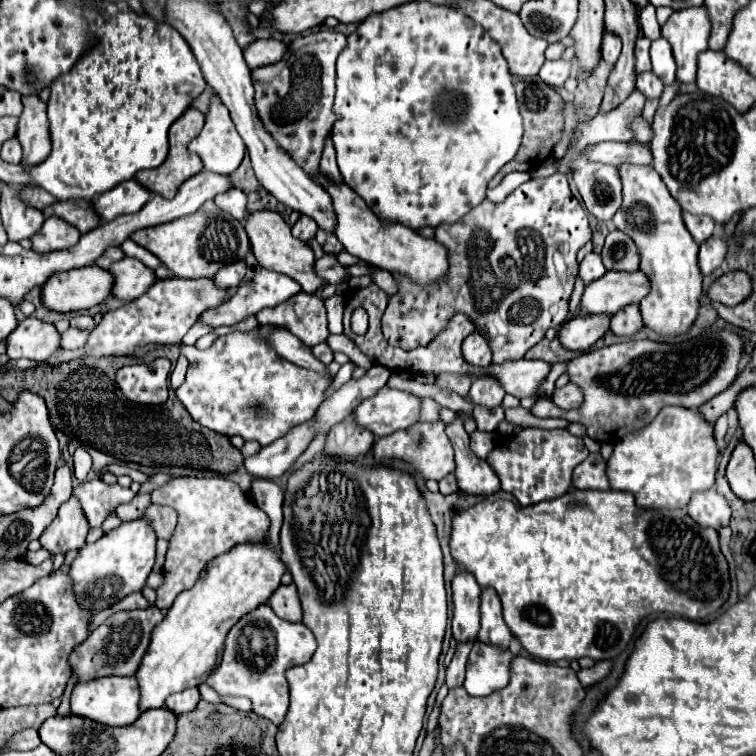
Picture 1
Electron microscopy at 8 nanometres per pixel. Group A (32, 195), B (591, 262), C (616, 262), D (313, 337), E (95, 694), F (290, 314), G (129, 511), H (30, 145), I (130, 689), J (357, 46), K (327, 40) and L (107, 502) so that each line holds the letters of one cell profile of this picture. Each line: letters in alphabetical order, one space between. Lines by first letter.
A
B
C
D F
E I
G
H
J
K
L

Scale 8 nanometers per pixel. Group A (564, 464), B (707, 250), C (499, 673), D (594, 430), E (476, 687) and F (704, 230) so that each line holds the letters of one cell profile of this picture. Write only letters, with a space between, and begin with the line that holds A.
A
B
C E
D
F

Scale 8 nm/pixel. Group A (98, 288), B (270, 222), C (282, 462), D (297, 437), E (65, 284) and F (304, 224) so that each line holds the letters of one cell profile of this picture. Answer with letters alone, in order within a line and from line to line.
A E
B
C D
F

